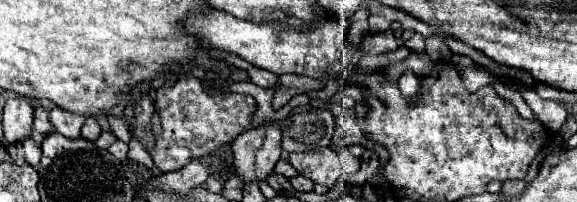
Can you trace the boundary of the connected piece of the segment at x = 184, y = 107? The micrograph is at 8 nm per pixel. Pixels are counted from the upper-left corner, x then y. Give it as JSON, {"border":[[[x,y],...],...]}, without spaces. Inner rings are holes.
{"border":[[[188,75],[184,81],[174,87],[161,86],[156,90],[156,113],[160,117],[160,137],[154,137],[152,147],[148,149],[154,165],[166,171],[182,169],[190,159],[202,157],[224,143],[232,143],[240,133],[252,127],[252,117],[256,113],[256,101],[250,95],[224,93],[218,97],[208,95],[198,77]]]}

